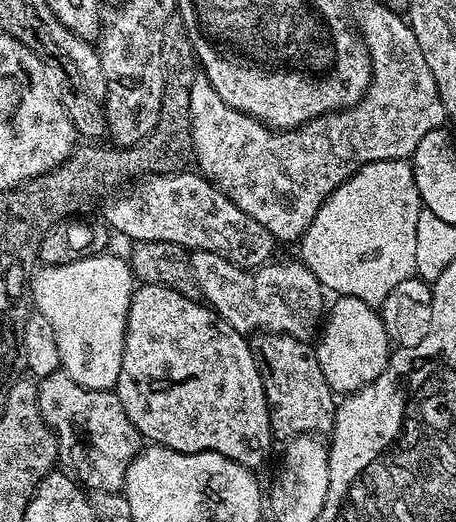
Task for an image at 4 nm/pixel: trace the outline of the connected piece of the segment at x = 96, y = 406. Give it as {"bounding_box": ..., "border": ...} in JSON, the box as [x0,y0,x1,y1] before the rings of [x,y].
{"bounding_box":[37,370,143,493],"border":[[[54,370],[45,381],[37,384],[39,394],[39,410],[45,419],[45,425],[57,436],[57,455],[63,465],[90,493],[120,493],[125,486],[127,470],[131,462],[138,456],[143,447],[141,431],[127,418],[127,410],[123,410],[123,402],[119,402],[116,391],[91,390],[79,386],[68,374]]]}

